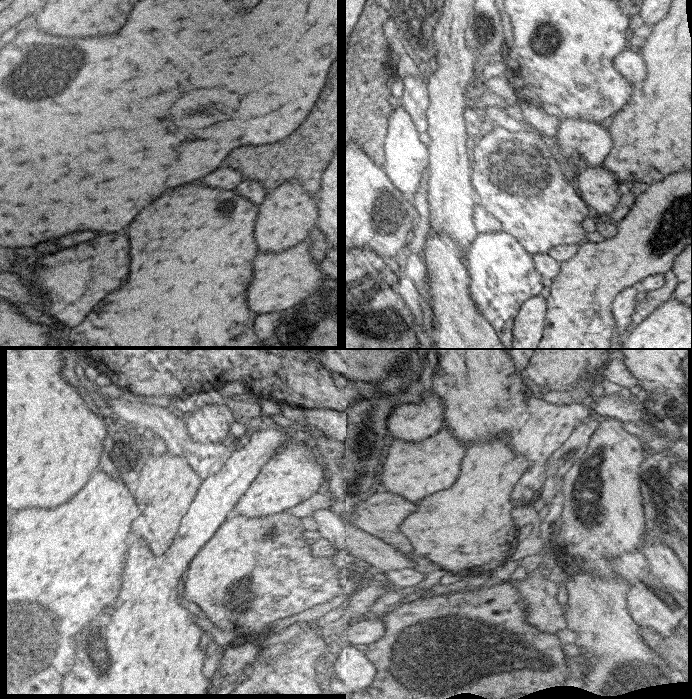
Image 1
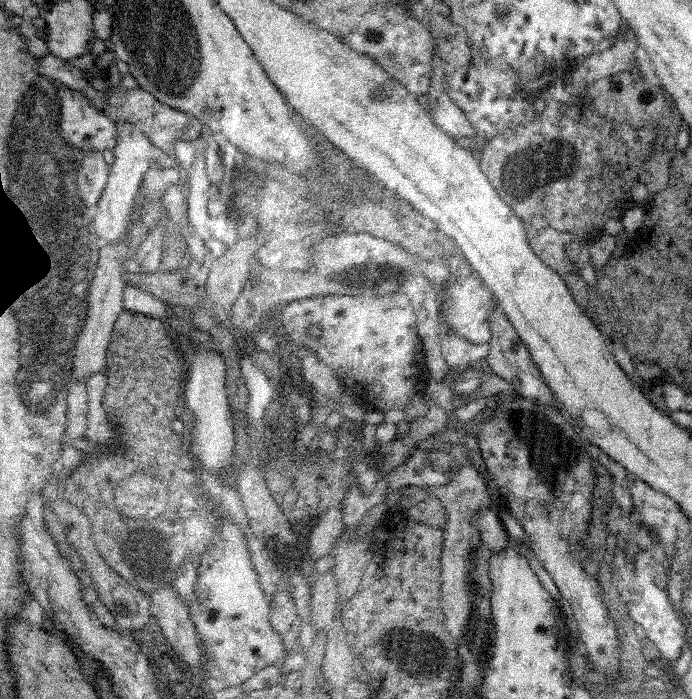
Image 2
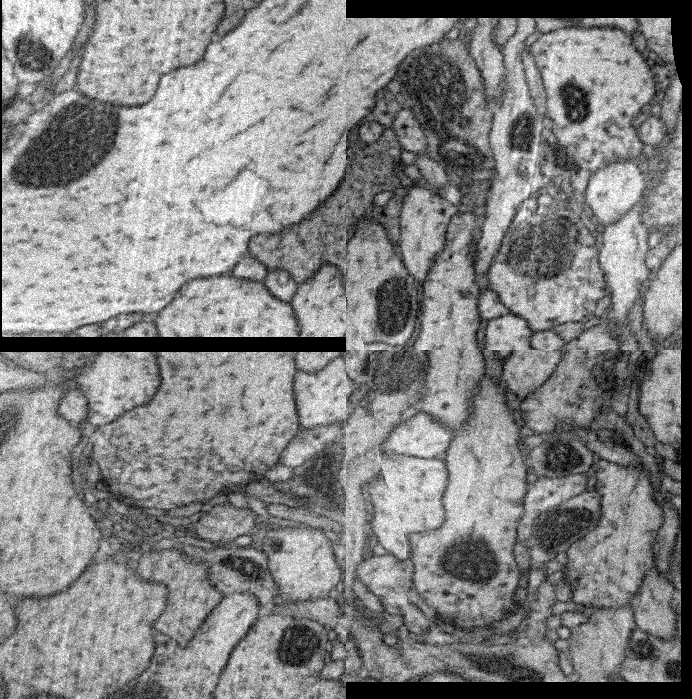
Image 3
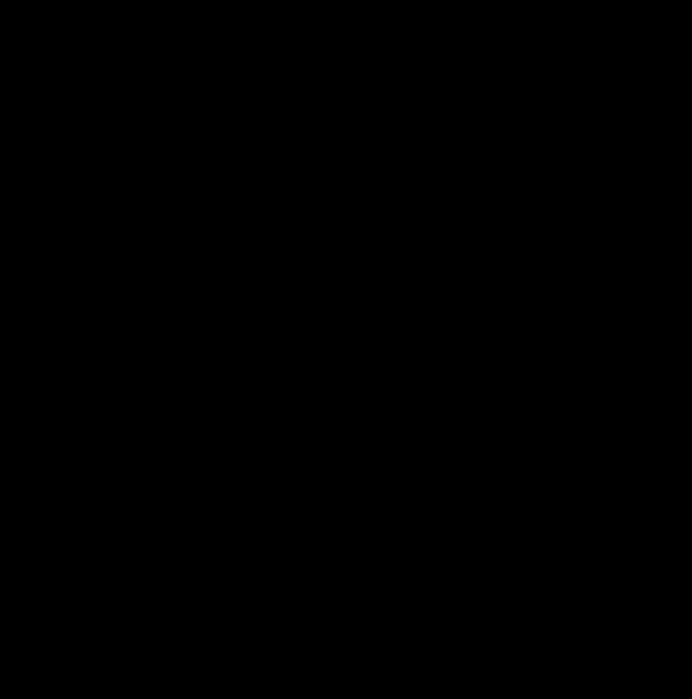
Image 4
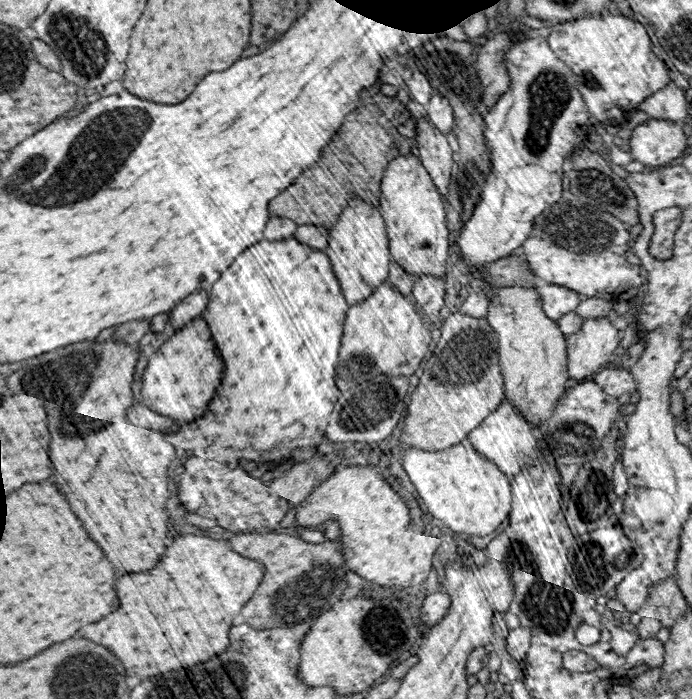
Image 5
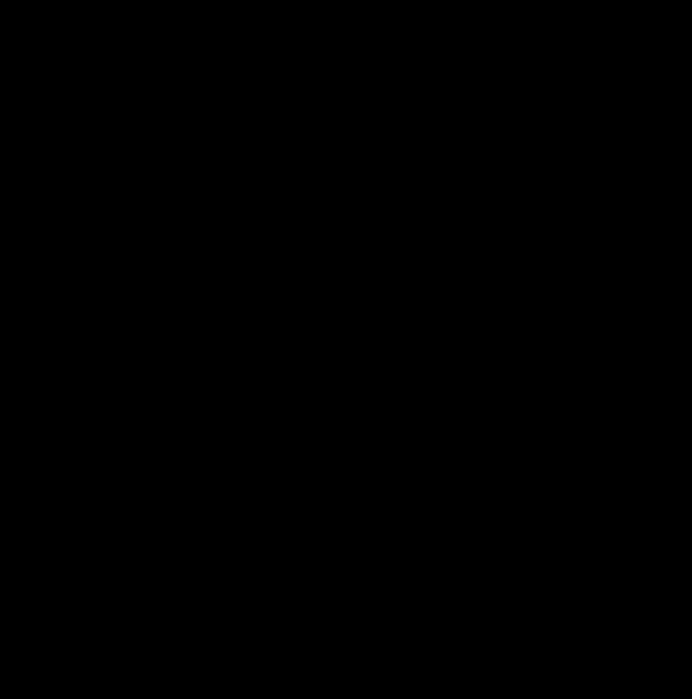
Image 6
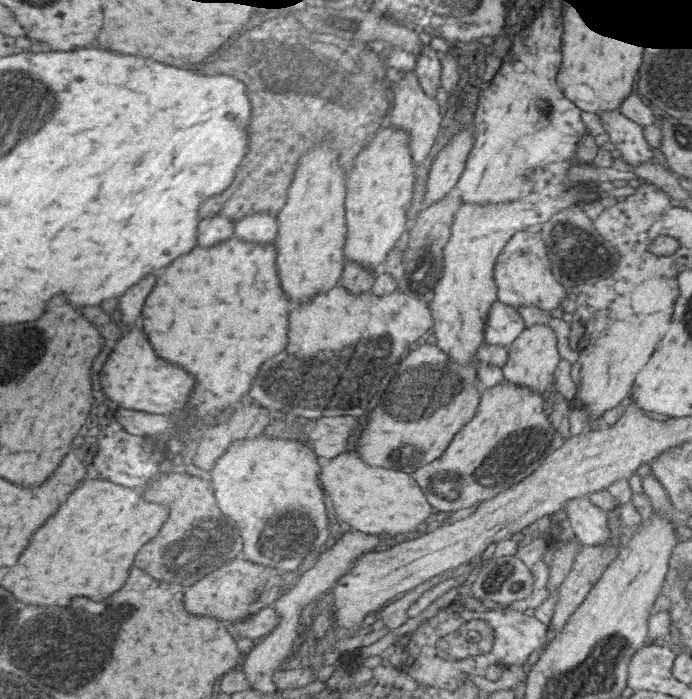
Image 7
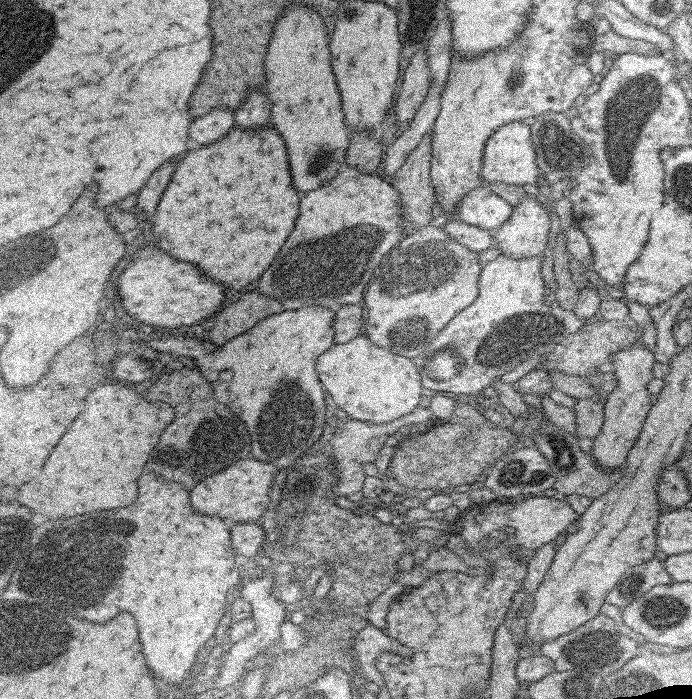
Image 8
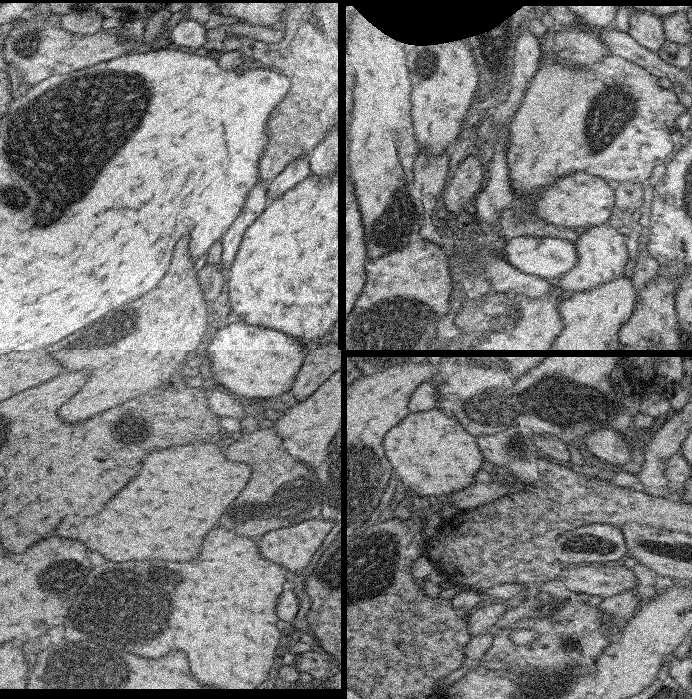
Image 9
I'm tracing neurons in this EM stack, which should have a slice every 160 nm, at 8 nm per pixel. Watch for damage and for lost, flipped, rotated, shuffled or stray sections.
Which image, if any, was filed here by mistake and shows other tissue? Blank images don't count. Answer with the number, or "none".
2

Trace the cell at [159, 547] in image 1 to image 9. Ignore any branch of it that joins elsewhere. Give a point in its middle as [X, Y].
[281, 494]

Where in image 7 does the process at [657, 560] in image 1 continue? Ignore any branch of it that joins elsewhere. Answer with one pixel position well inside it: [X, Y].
[587, 523]

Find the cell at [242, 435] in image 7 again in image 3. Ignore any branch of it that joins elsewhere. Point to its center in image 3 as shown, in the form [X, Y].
[222, 523]

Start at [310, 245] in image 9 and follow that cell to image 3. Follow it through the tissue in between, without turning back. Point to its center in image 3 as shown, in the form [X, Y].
[225, 409]

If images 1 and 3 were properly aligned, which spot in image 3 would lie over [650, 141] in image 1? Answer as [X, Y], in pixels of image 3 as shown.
[675, 206]

